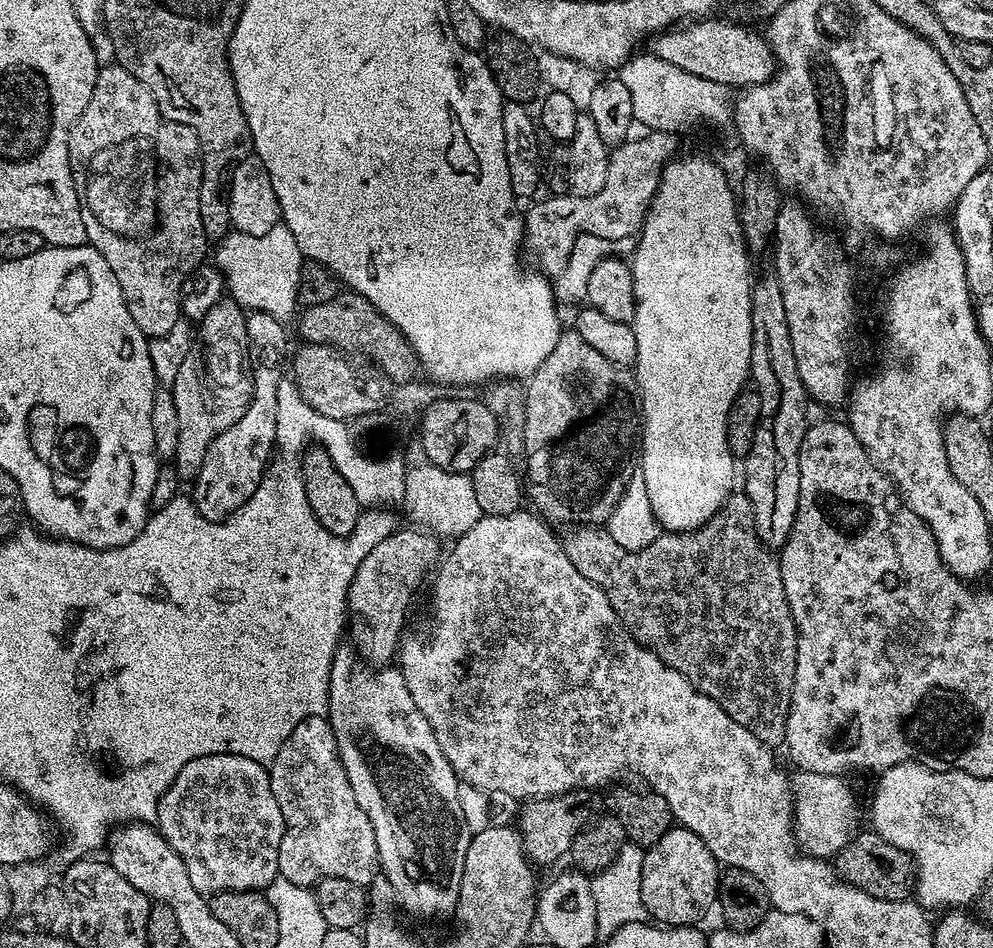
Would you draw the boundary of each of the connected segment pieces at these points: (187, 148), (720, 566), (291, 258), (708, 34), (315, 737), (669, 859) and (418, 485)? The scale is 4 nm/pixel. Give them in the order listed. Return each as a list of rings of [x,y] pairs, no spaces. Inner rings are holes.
[[[115,62],[105,63],[101,67],[94,94],[90,94],[90,102],[86,102],[86,110],[78,118],[78,122],[72,127],[72,133],[68,139],[68,157],[70,158],[70,170],[76,183],[76,193],[80,199],[82,210],[82,222],[86,222],[86,234],[88,244],[106,258],[106,266],[114,270],[114,278],[118,278],[118,286],[122,286],[122,298],[126,298],[126,310],[130,310],[130,318],[138,322],[138,330],[149,338],[164,335],[176,322],[182,319],[182,297],[186,278],[197,268],[205,263],[204,255],[208,252],[210,241],[202,230],[202,210],[200,209],[200,183],[202,182],[202,162],[200,161],[200,143],[196,132],[190,126],[179,124],[173,120],[167,120],[160,112],[158,102],[154,102],[154,94],[130,70],[126,70],[121,64]]]
[[[743,494],[729,496],[726,503],[707,522],[693,531],[661,531],[656,540],[650,542],[650,546],[642,549],[641,552],[631,552],[618,546],[618,542],[614,542],[614,538],[604,526],[572,526],[565,532],[568,533],[562,536],[564,553],[570,558],[570,562],[574,562],[574,570],[578,570],[578,574],[582,574],[582,578],[594,582],[594,586],[598,586],[598,590],[602,590],[602,594],[606,594],[610,606],[624,624],[624,629],[641,646],[649,648],[662,663],[678,670],[678,674],[682,674],[682,678],[691,682],[698,691],[706,694],[714,702],[718,702],[718,706],[722,706],[722,710],[726,710],[726,714],[730,714],[730,718],[734,718],[734,722],[746,726],[746,730],[750,730],[750,734],[754,734],[754,738],[761,740],[767,748],[776,750],[783,745],[786,738],[788,711],[792,709],[792,687],[796,673],[796,627],[794,618],[790,614],[790,606],[786,602],[786,590],[782,586],[780,561],[769,549],[765,548],[764,543],[756,536],[754,506],[750,506],[748,496]]]
[[[284,223],[276,224],[268,236],[229,231],[217,248],[220,249],[216,252],[215,267],[224,278],[227,291],[242,308],[279,316],[284,322],[297,315],[302,257],[294,234]]]
[[[701,18],[661,32],[651,41],[650,52],[682,70],[701,78],[722,83],[729,90],[743,90],[755,84],[771,80],[778,67],[776,56],[767,39],[738,24],[727,24],[724,20]]]
[[[327,715],[311,716],[298,722],[267,769],[270,790],[274,790],[274,798],[278,798],[278,810],[282,810],[284,819],[282,846],[278,846],[280,875],[290,882],[305,886],[315,886],[325,878],[344,878],[358,885],[371,881],[378,864],[374,826],[366,810],[358,806],[354,790],[350,790],[350,778],[346,778],[346,770],[336,749],[334,730],[328,725]]]
[[[683,826],[669,828],[658,842],[654,842],[644,853],[642,862],[642,902],[646,906],[649,917],[660,926],[696,926],[708,912],[708,907],[718,900],[718,889],[722,875],[721,865],[710,854],[706,842],[698,838],[690,829]]]
[[[419,462],[405,471],[406,489],[400,505],[411,525],[427,528],[435,535],[458,538],[483,516],[469,473],[448,472],[427,462]]]

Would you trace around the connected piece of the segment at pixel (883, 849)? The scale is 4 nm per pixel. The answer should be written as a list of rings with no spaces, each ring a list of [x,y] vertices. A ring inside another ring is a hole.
[[[875,830],[867,831],[861,831],[841,852],[836,853],[834,857],[836,872],[847,884],[853,884],[855,888],[874,898],[909,899],[916,887],[917,867],[912,856],[898,850],[898,846],[890,846],[890,842],[886,842],[886,838],[879,836]]]

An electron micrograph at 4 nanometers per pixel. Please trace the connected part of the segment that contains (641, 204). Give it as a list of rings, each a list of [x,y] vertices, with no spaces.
[[[649,131],[646,136],[629,138],[609,151],[606,186],[598,194],[589,196],[552,196],[549,200],[537,199],[524,216],[523,247],[537,260],[545,273],[557,274],[566,266],[574,247],[575,239],[582,234],[597,235],[611,242],[635,237],[644,227],[656,188],[660,184],[660,174],[664,165],[677,155],[677,137],[671,132]]]

